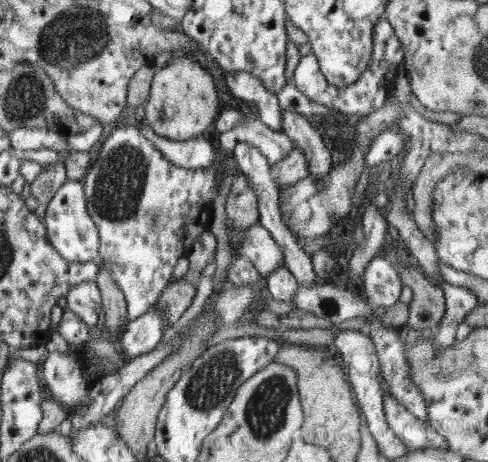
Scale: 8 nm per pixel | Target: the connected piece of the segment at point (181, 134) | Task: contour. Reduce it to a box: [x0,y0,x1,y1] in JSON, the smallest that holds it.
[145,56,219,142]

